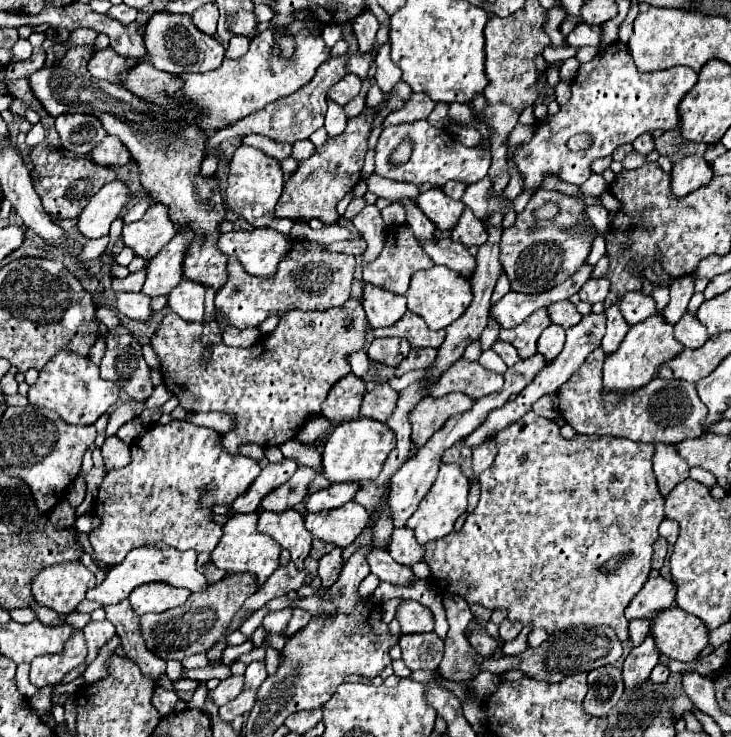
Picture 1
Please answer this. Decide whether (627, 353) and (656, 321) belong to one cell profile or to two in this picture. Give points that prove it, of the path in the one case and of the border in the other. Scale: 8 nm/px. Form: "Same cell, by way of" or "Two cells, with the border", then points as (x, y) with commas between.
Same cell, by way of (636, 346)

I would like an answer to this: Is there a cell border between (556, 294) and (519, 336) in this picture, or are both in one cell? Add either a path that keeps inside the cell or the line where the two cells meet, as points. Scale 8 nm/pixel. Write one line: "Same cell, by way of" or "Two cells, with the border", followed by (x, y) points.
Two cells, with the border (504, 329), (518, 327), (531, 313), (543, 307), (548, 308)

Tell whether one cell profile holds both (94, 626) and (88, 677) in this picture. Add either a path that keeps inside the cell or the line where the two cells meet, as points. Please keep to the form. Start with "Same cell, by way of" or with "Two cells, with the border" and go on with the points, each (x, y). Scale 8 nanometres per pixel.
Two cells, with the border (88, 666), (97, 659), (101, 649), (116, 636)

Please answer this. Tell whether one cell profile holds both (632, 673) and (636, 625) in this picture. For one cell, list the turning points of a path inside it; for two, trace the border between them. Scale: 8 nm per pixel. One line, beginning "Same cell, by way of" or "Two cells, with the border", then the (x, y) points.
Two cells, with the border (633, 647), (638, 647), (639, 645), (641, 645), (641, 643), (643, 643), (643, 641), (645, 641), (645, 639), (650, 634)

